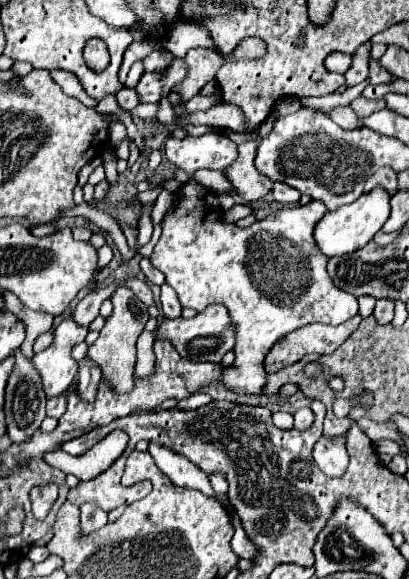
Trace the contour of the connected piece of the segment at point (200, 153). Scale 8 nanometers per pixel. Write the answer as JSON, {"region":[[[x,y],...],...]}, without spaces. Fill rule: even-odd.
{"region":[[[210,132],[198,138],[188,136],[184,140],[168,136],[164,151],[169,162],[188,174],[200,168],[224,170],[238,156],[236,144],[220,132]]]}

